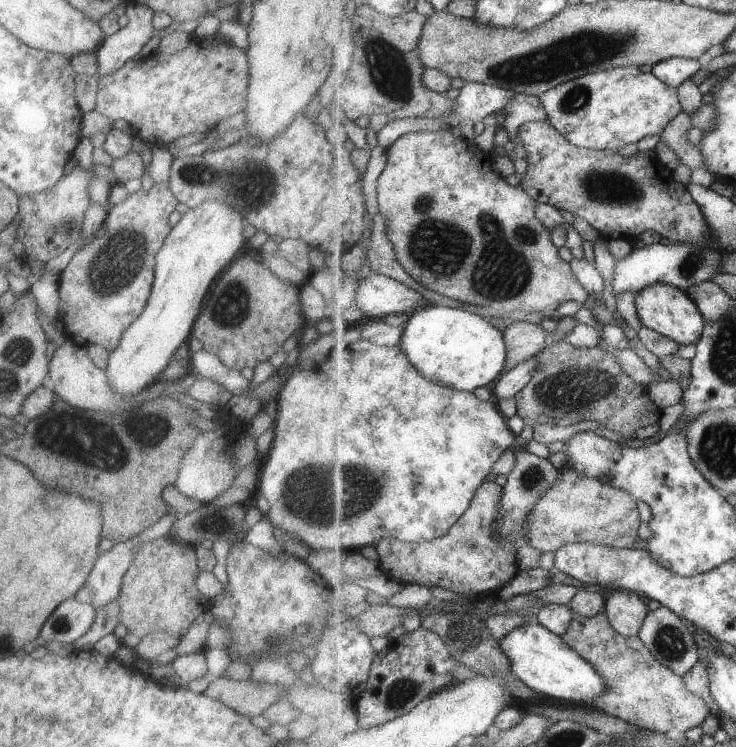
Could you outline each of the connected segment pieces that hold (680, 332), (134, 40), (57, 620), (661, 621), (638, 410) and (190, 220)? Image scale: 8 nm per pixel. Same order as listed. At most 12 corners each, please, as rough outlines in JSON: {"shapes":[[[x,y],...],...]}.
{"shapes":[[[671,284],[635,293],[642,325],[697,344],[706,320],[696,301]],[[128,3],[127,25],[95,50],[97,77],[115,72],[154,34],[150,11]],[[61,601],[43,623],[45,642],[71,644],[89,630],[95,609]],[[668,606],[639,637],[679,676],[699,662],[696,628]],[[562,340],[513,399],[529,426],[623,438],[662,410],[617,356]],[[235,208],[181,215],[146,306],[108,354],[136,395],[187,343],[207,290],[247,242]]]}

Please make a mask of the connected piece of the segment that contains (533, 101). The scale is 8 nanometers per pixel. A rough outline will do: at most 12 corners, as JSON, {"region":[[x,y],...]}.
{"region":[[516,93],[501,125],[511,141],[521,143],[520,124],[547,121],[535,95]]}

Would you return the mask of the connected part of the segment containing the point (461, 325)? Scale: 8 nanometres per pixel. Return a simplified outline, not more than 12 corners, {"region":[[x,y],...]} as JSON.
{"region":[[429,304],[401,350],[427,380],[460,391],[495,384],[504,331]]}

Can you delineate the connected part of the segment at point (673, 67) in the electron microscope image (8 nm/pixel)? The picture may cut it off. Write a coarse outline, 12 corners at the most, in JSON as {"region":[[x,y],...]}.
{"region":[[671,57],[651,72],[678,89],[699,71],[697,58]]}

